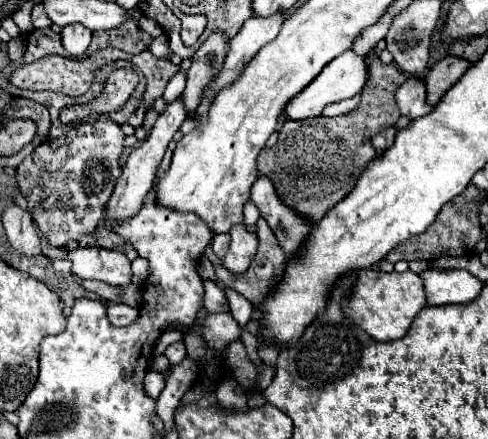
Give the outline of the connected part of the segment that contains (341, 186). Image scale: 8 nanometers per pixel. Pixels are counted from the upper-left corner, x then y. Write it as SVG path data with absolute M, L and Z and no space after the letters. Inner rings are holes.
M374 59L374 63L368 69L368 83L364 85L362 103L340 117L310 117L304 121L284 121L284 125L278 131L278 141L274 147L260 151L258 155L258 171L266 175L274 187L278 197L292 209L300 211L302 215L310 217L312 221L320 221L336 203L340 203L356 185L358 177L366 169L366 165L376 157L376 151L372 147L372 137L382 131L384 127L392 127L400 111L394 101L394 93L398 87L406 81L406 73L402 73L396 65L384 65L380 59Z

